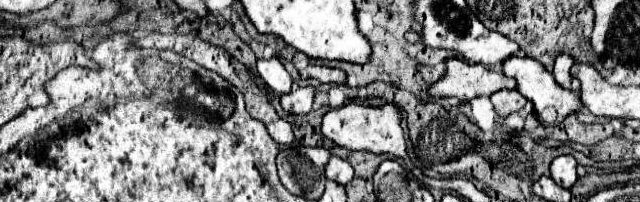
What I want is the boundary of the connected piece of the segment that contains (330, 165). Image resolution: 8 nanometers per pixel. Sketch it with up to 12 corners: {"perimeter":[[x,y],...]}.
{"perimeter":[[331,156],[325,176],[337,184],[353,178],[353,168],[347,160]]}

